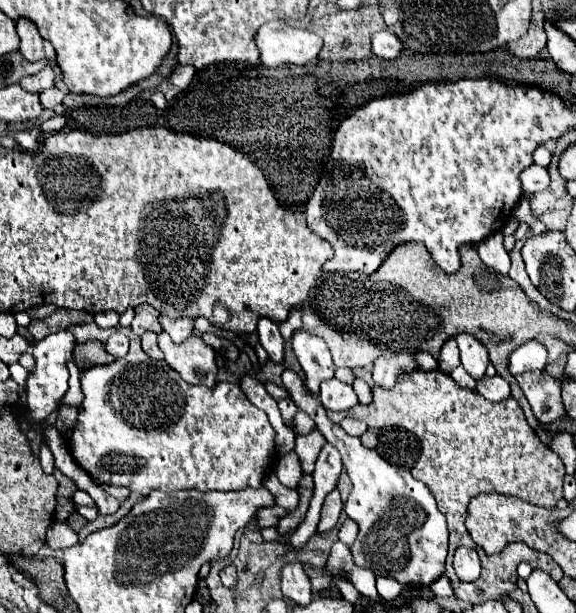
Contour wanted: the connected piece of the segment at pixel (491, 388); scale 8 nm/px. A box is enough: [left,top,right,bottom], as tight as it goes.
[475,375,511,401]

